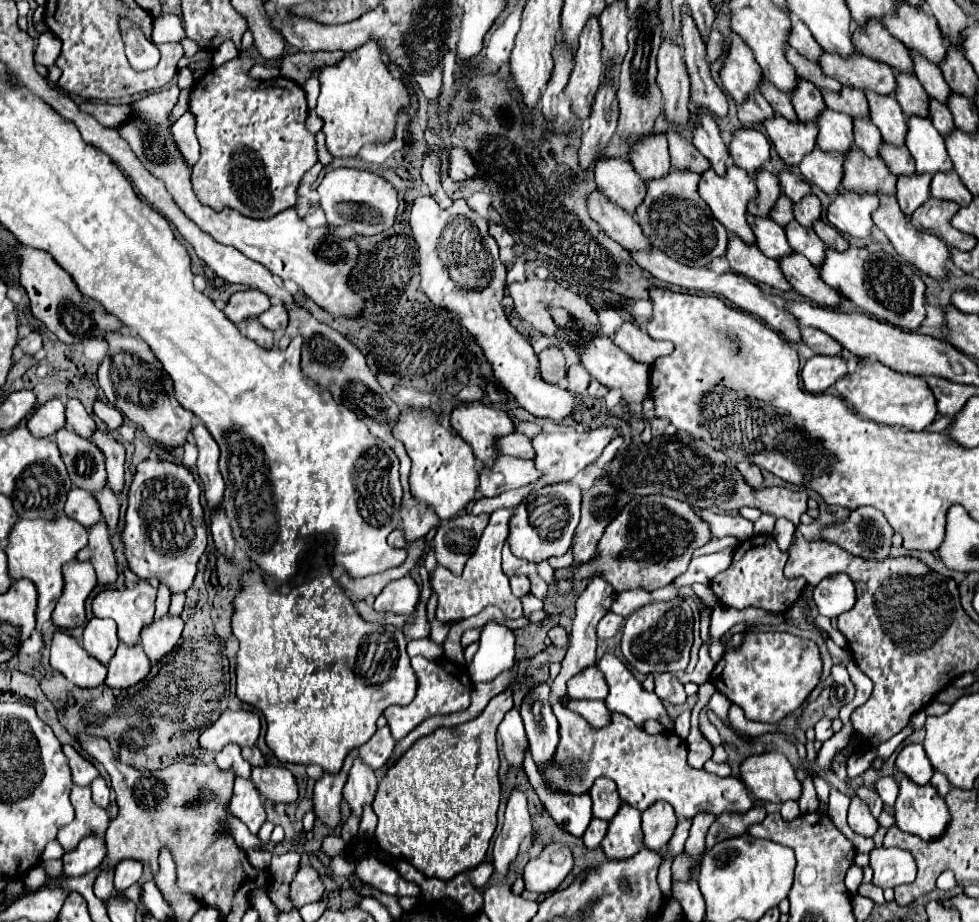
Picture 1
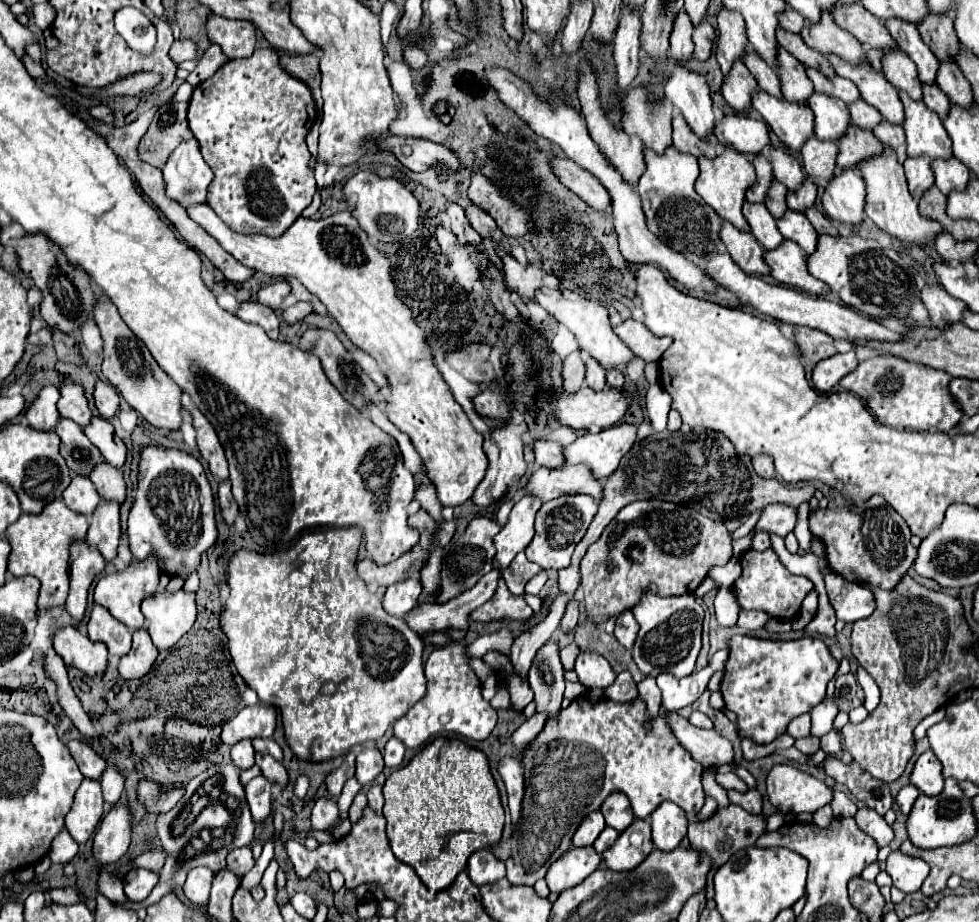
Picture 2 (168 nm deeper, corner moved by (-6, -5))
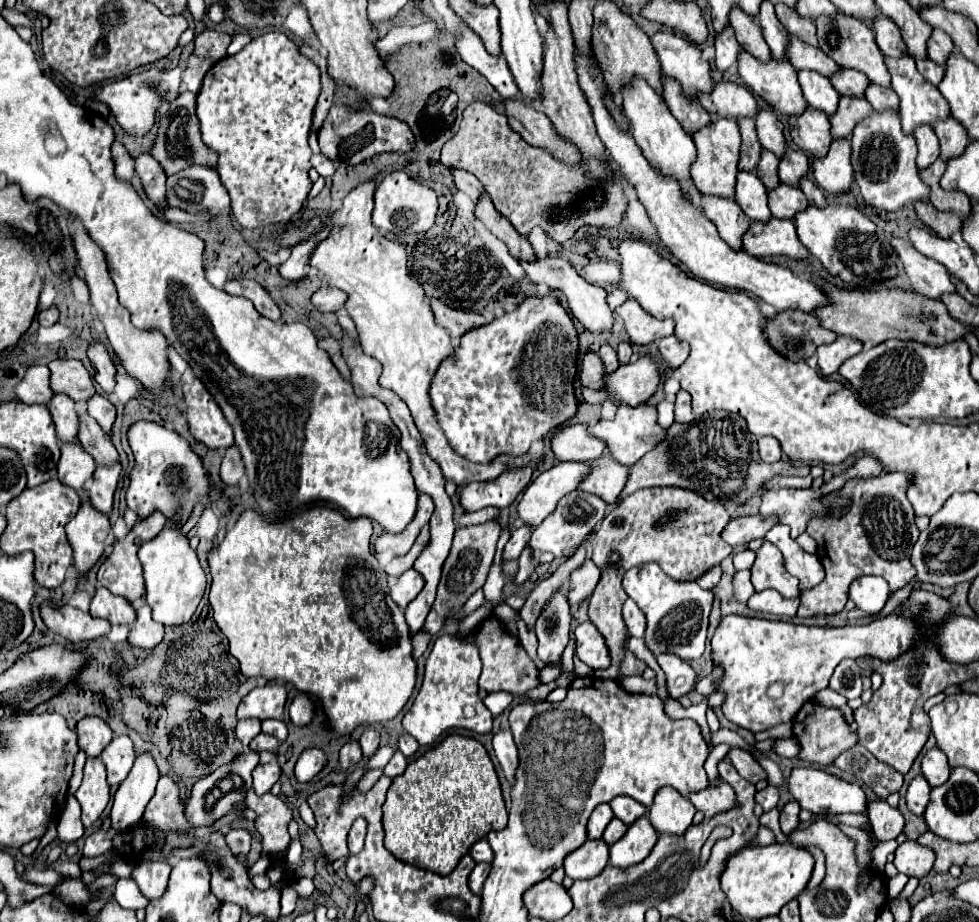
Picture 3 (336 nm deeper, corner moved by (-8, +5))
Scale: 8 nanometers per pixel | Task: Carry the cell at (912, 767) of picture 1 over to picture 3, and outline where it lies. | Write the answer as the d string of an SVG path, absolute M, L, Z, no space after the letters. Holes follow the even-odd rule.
M938 747L930 749L922 759L922 775L928 779L932 787L938 787L948 781L950 777L950 765L946 761L946 755L940 753Z

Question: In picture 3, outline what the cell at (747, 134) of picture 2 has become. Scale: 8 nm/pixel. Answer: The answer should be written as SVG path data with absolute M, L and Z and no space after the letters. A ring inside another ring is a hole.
M720 81L714 85L712 93L700 93L700 105L716 117L756 117L758 107L752 93L736 83Z

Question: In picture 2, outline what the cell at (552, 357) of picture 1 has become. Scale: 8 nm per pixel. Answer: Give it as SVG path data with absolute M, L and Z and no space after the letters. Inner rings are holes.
M574 351L562 361L562 385L564 391L576 393L584 385L584 361L580 359L580 353Z

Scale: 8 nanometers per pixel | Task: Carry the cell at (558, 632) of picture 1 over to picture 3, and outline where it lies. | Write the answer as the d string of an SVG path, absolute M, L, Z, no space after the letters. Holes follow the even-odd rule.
M586 559L578 569L574 569L570 575L570 591L568 591L570 605L578 605L584 599L588 599L598 579L600 579L600 569L590 559Z

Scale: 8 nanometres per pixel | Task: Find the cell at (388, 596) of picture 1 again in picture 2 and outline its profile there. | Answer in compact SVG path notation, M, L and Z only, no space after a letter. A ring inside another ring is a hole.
M410 577L396 585L390 585L386 589L386 595L382 601L384 611L394 617L404 617L410 609L414 609L418 605L420 593L422 593L422 585L420 585L418 577Z

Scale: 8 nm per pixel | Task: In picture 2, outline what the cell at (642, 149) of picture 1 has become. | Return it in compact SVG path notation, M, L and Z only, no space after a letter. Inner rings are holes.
M644 87L632 89L622 97L624 103L624 133L638 135L646 149L662 155L672 145L672 103L652 105L650 95Z

